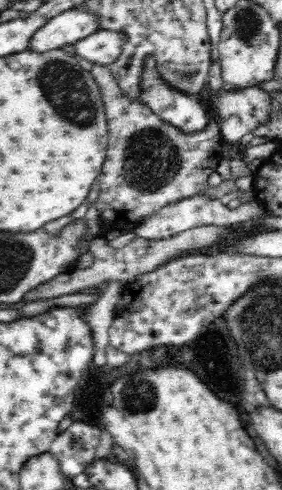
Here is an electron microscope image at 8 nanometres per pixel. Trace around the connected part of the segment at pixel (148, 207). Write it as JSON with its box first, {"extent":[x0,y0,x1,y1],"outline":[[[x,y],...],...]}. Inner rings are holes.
{"extent":[90,64,254,234],"outline":[[[92,64],[90,73],[97,81],[104,102],[106,119],[108,122],[109,152],[107,160],[103,166],[103,182],[101,182],[101,194],[97,200],[97,212],[99,220],[104,226],[100,230],[107,229],[113,234],[133,231],[133,228],[144,218],[150,217],[153,212],[157,212],[164,206],[169,206],[183,200],[183,198],[193,198],[198,192],[208,192],[209,198],[223,199],[229,192],[238,191],[239,204],[247,204],[254,200],[254,190],[241,190],[236,186],[236,181],[232,178],[225,179],[220,186],[209,189],[207,178],[213,174],[219,166],[219,162],[224,158],[222,154],[224,138],[221,136],[220,126],[214,116],[210,118],[210,123],[198,133],[186,135],[177,127],[161,121],[158,116],[148,107],[139,101],[131,101],[123,95],[122,88],[117,85],[115,79],[111,77],[111,71],[107,65]]]}

